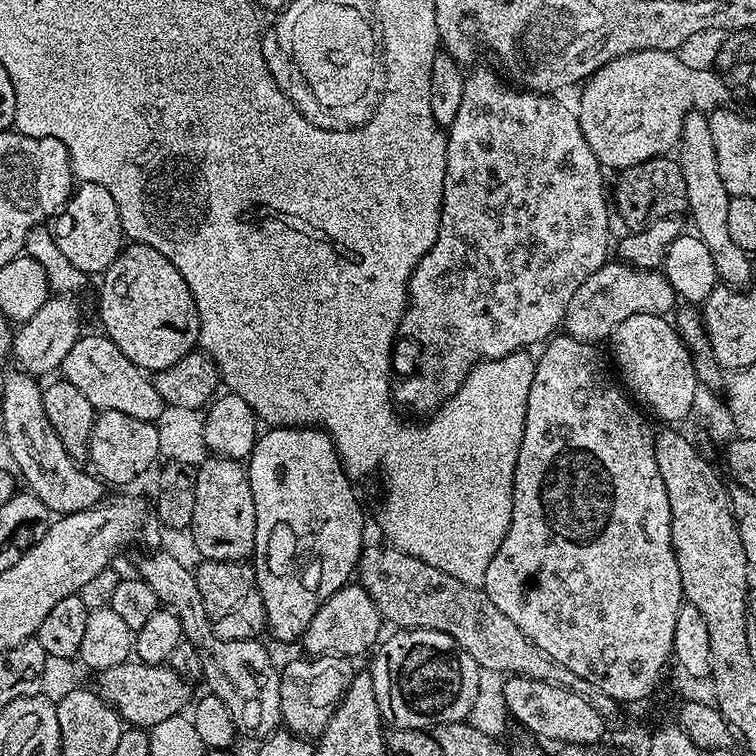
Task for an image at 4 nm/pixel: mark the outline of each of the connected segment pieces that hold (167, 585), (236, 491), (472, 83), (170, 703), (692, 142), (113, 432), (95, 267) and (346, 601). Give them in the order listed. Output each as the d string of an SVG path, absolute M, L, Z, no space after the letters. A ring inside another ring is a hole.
M152 550L149 556L140 560L139 579L144 580L154 590L163 607L169 608L182 622L184 639L198 650L198 658L202 658L202 680L208 683L207 691L226 702L226 710L230 710L230 718L234 718L234 726L241 737L249 736L253 742L259 742L271 732L281 727L280 707L282 697L278 694L280 685L280 668L272 661L272 656L260 645L259 639L227 640L218 638L206 618L206 610L202 606L202 594L198 594L196 573L187 568L176 556L168 552Z
M209 455L204 463L196 468L194 518L190 525L192 540L201 552L199 555L203 559L218 562L247 561L256 550L255 529L254 494L250 490L245 465L228 460L224 456Z
M480 68L477 72L467 73L462 90L462 106L458 106L458 118L454 118L454 122L446 129L448 157L438 238L434 238L434 246L430 246L430 250L421 258L412 271L412 277L408 279L408 309L400 319L400 330L396 334L396 343L392 345L392 371L399 377L394 384L394 400L401 409L413 408L416 412L431 414L440 409L451 396L456 395L474 364L479 364L481 360L497 360L509 356L511 352L531 349L531 344L539 345L547 341L563 325L570 298L574 298L574 290L578 290L578 286L582 286L582 282L586 282L586 278L590 278L594 270L601 268L610 256L610 200L609 197L608 200L604 197L604 178L600 174L602 166L594 150L590 150L590 142L586 142L582 134L579 115L574 114L573 109L571 112L570 109L555 104L551 95L513 86L502 79L499 71L496 72Z
M129 662L110 666L110 670L102 670L98 673L98 680L100 680L98 685L100 697L118 713L125 725L134 728L150 730L158 726L158 722L166 722L166 718L181 715L190 704L189 681L181 678L174 669L168 667L167 663Z
M693 110L685 115L682 122L681 136L678 143L680 157L678 163L682 170L682 178L686 182L684 200L688 212L692 215L692 224L695 235L710 250L714 258L717 277L728 286L744 286L752 276L752 264L749 253L742 250L730 238L730 230L726 227L726 213L728 210L729 194L723 185L722 177L718 172L715 158L714 142L711 140L710 122L703 111ZM748 280L748 281L747 281Z
M110 410L109 412L100 412L97 415L92 433L88 439L87 463L90 462L91 471L104 481L105 485L112 484L128 484L131 480L136 480L152 463L160 460L158 428L155 423L139 420L138 418L130 418L130 414L118 414L118 410Z
M80 182L75 185L72 195L64 207L51 218L50 227L58 250L66 254L69 262L74 262L78 270L85 274L102 274L116 261L120 249L125 247L126 237L122 222L118 218L118 206L106 186L94 182Z
M349 582L337 590L333 596L328 597L318 610L318 614L310 618L310 626L306 626L302 637L302 645L304 644L305 650L308 651L305 653L309 657L357 658L356 656L362 655L368 647L371 649L381 639L380 624L382 625L382 617L378 606L374 606L374 602L359 583Z

